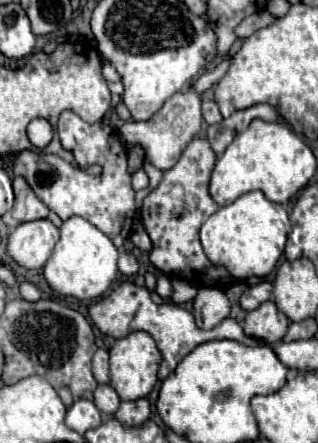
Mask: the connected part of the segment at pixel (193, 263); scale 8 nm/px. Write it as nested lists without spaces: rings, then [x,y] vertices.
[[[195,137],[185,147],[179,161],[171,169],[163,171],[161,183],[143,199],[141,219],[153,241],[151,263],[161,273],[165,273],[169,277],[183,277],[187,283],[191,283],[195,287],[223,285],[229,301],[239,303],[239,297],[241,297],[243,289],[247,289],[247,285],[237,283],[227,273],[225,267],[213,265],[199,243],[199,229],[201,229],[203,221],[207,221],[207,217],[219,209],[219,205],[209,195],[209,177],[211,177],[215,159],[217,159],[217,155],[209,147],[207,139]]]

